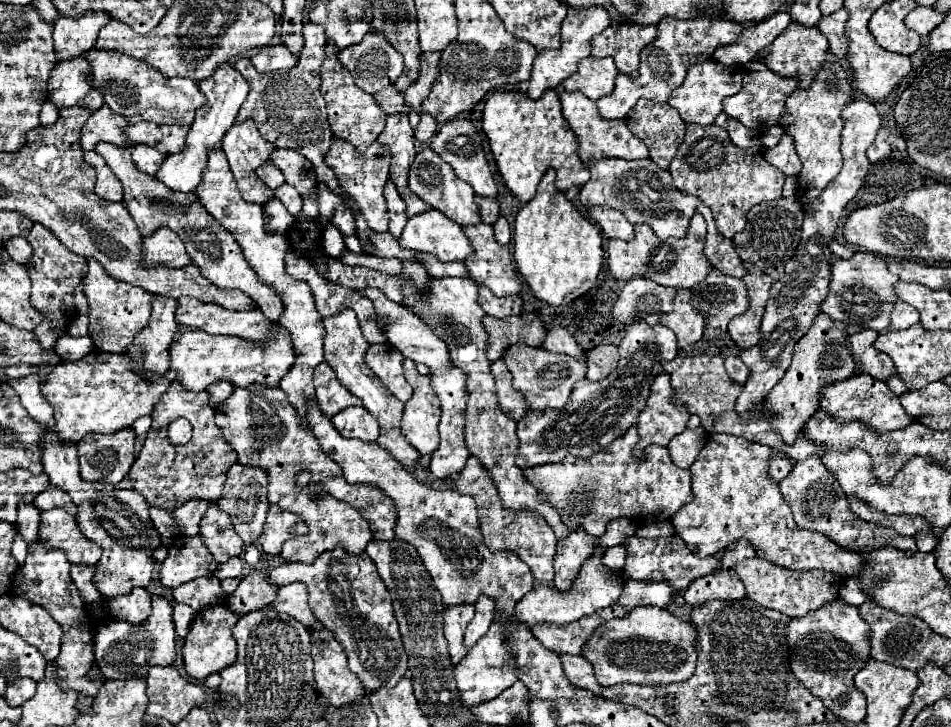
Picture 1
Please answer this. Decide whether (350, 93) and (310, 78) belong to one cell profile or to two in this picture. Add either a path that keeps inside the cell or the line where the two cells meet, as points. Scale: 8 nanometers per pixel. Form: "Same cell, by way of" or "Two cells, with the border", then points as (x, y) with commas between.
Two cells, with the border (327, 41), (328, 47), (320, 72), (320, 92), (325, 100), (328, 122), (330, 123), (333, 137)

